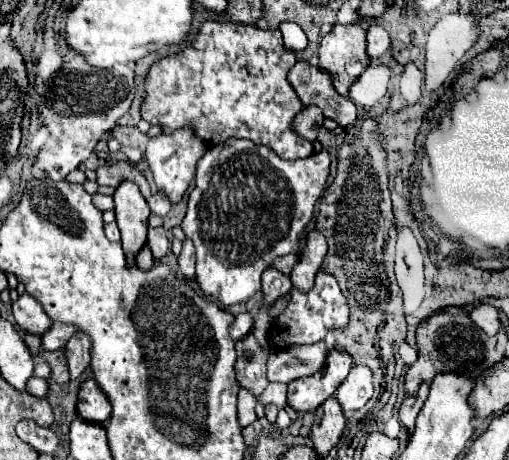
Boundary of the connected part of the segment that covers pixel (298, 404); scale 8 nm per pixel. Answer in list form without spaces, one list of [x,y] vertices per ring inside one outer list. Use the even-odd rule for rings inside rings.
[[[331,350],[331,356],[327,358],[327,368],[323,368],[319,376],[307,376],[307,380],[295,380],[289,384],[289,406],[297,412],[317,410],[347,378],[351,362],[353,360],[349,354]]]

